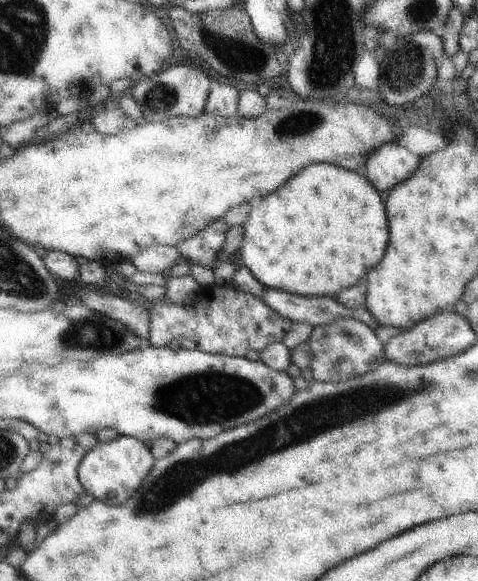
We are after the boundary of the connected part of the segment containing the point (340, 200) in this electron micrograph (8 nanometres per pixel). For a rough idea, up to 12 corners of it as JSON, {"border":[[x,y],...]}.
{"border":[[317,163],[254,202],[238,261],[336,297],[389,224],[362,172]]}

